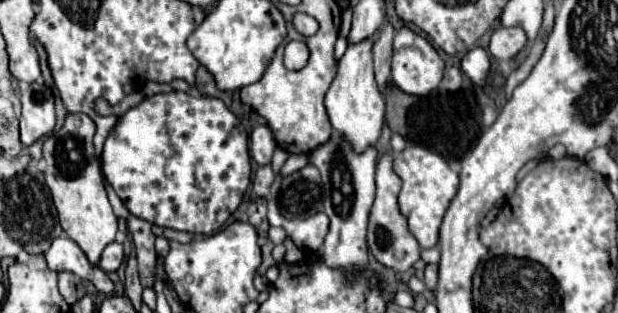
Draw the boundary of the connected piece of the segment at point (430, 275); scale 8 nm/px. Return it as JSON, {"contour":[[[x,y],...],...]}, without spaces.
{"contour":[[[426,265],[426,271],[424,271],[426,289],[436,291],[436,279],[438,279],[438,265]]]}

